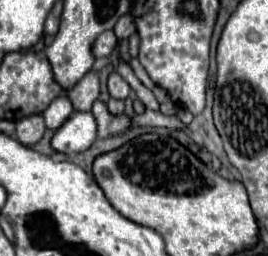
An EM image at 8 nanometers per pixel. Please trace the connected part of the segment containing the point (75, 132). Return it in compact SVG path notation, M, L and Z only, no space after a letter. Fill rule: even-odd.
M74 112L54 134L52 148L60 154L84 152L96 140L96 118L92 112Z

